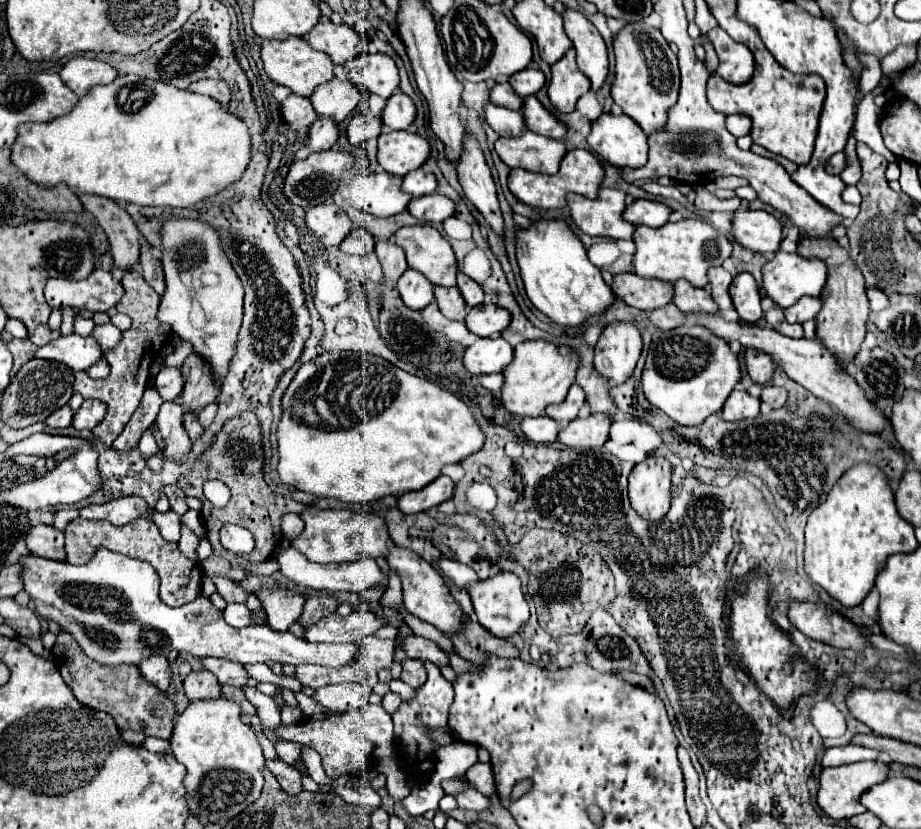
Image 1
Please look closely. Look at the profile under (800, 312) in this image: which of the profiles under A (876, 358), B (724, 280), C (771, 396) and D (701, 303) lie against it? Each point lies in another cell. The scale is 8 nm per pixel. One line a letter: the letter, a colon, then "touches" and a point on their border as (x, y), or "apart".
A: apart
B: apart
C: apart
D: apart

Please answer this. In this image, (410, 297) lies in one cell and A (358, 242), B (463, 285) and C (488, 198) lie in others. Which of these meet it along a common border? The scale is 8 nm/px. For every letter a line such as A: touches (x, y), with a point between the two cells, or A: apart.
A: apart
B: apart
C: apart

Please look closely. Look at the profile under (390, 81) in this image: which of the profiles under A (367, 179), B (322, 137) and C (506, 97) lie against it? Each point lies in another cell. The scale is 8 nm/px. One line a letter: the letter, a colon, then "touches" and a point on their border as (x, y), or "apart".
A: apart
B: apart
C: apart

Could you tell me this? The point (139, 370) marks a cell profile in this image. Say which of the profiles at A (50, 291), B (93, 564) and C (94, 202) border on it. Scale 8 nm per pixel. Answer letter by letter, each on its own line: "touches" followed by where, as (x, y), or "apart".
A: touches (122, 295)
B: apart
C: touches (131, 267)

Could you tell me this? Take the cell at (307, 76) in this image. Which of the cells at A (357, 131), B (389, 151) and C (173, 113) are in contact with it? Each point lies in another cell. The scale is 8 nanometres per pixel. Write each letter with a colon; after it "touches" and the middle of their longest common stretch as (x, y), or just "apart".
A: apart
B: apart
C: apart

